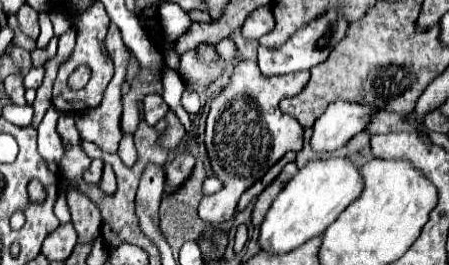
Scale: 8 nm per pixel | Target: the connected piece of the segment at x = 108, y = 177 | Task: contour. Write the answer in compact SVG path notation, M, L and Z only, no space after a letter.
M104 165L104 173L102 173L102 179L100 179L98 187L100 187L106 195L114 195L114 193L116 193L117 180L114 171L112 171L112 165Z

